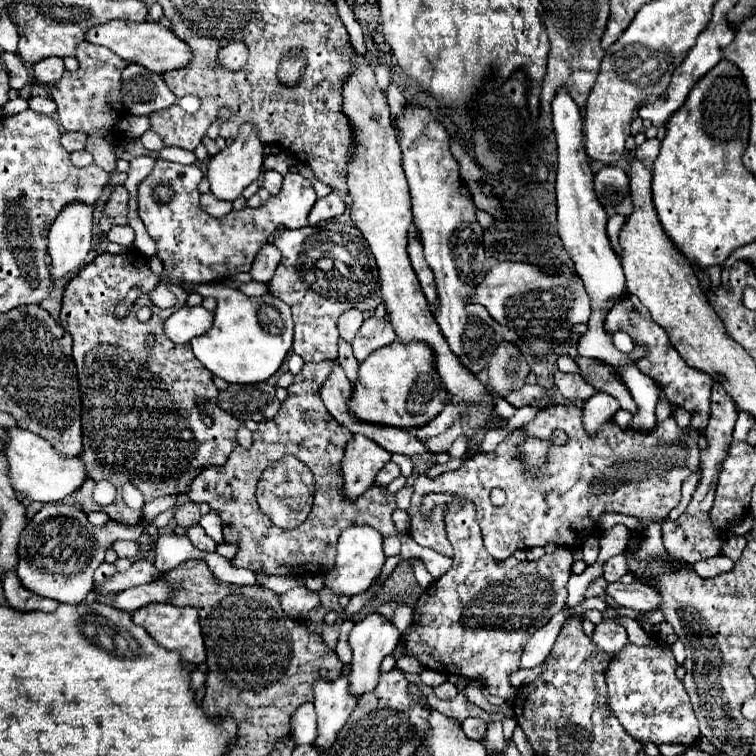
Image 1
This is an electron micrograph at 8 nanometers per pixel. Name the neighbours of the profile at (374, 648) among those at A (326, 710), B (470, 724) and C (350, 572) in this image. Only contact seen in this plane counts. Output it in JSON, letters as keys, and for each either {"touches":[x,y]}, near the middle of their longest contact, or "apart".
{"A":{"touches":[349,685]},"B":"apart","C":"apart"}

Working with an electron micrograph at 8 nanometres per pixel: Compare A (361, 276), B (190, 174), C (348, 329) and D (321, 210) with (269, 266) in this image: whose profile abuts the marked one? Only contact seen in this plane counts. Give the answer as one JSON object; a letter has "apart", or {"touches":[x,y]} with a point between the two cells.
{"A":{"touches":[279,261]},"B":{"touches":[257,253]},"C":"apart","D":"apart"}

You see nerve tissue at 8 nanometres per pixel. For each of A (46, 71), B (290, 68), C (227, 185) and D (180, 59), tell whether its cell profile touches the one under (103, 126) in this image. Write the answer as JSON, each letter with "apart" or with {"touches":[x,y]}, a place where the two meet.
{"A":{"touches":[58,80]},"B":"apart","C":"apart","D":{"touches":[108,49]}}

